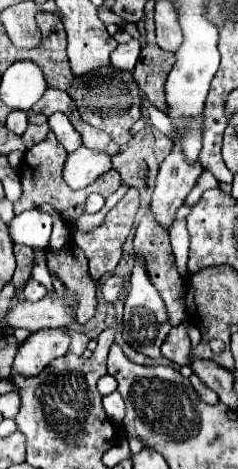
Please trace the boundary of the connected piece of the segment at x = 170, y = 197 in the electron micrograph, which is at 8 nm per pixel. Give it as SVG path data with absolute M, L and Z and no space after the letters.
M172 148L172 152L160 164L160 172L156 178L156 188L154 188L150 206L156 220L164 228L172 224L176 210L184 204L186 196L196 186L202 172L204 172L204 166L188 164L188 160L180 156L180 148Z

